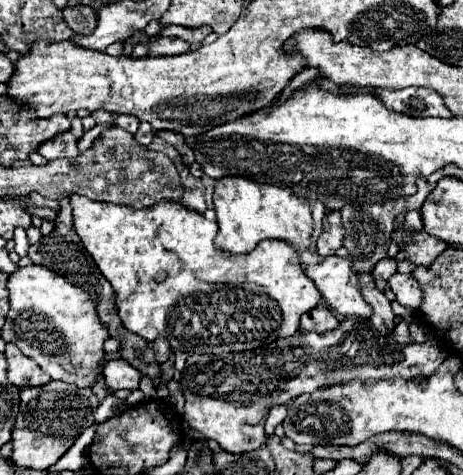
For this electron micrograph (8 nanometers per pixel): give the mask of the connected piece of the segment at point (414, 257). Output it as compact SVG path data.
M415 232L409 246L403 248L407 260L411 260L417 266L429 266L435 262L435 258L447 248L447 244L439 238L427 236L425 232Z

